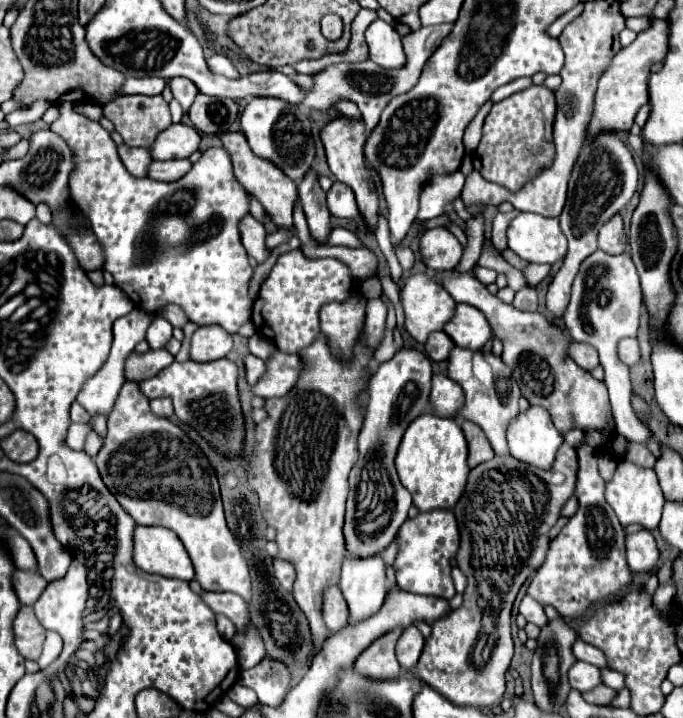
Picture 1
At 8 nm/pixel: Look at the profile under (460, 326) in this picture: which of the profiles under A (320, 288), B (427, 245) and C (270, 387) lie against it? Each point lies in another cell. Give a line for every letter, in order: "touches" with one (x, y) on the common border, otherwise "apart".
A: apart
B: apart
C: apart

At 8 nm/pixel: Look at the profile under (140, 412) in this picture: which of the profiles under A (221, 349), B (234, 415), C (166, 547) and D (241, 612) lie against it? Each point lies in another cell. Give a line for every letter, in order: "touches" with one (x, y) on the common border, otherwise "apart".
A: apart
B: touches (143, 393)
C: touches (179, 540)
D: touches (229, 591)

